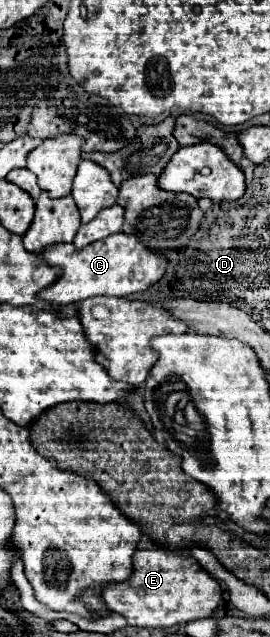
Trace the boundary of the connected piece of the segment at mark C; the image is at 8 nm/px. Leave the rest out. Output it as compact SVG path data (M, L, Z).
M125 233L95 241L83 249L77 249L73 243L51 245L51 249L45 249L41 255L51 267L59 267L63 271L63 275L51 287L39 293L41 299L57 305L77 303L95 295L127 297L133 293L141 293L161 281L167 269L167 257L149 251L135 235Z

